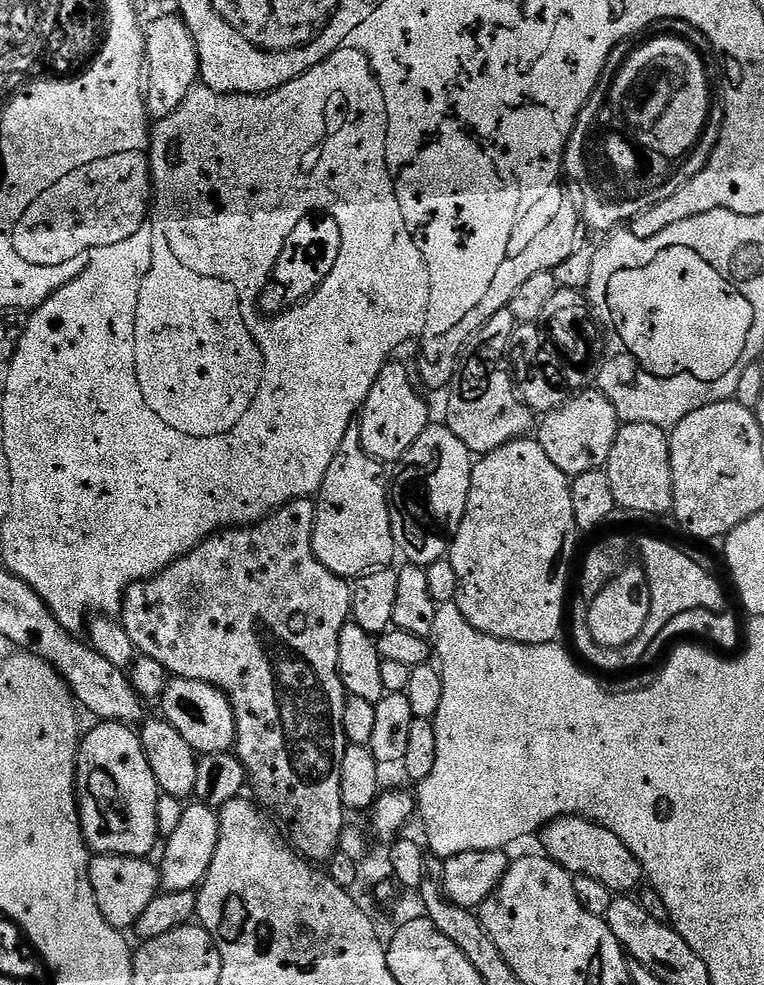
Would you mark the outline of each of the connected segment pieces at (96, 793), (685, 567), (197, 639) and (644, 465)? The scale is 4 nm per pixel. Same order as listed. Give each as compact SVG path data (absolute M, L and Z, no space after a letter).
M100 722L83 733L80 753L76 755L76 799L80 805L80 825L84 841L93 853L106 856L143 856L156 844L161 835L158 818L160 787L150 770L150 762L140 745L140 737L129 725L119 722Z
M648 536L640 544L640 556L640 564L647 574L650 586L651 608L641 633L634 638L634 644L640 644L640 640L644 640L644 632L648 632L648 628L652 628L652 636L648 636L648 642L654 642L659 631L671 618L676 618L678 614L688 610L708 609L711 612L723 612L727 609L728 604L719 582L700 563L678 547Z
M305 498L291 500L290 503L277 508L272 515L264 517L263 520L257 520L254 524L229 526L213 532L197 548L180 556L169 568L162 569L158 575L151 576L149 580L139 580L131 584L124 592L124 603L120 605L118 619L123 624L126 634L130 634L130 642L134 642L139 655L154 658L154 662L161 664L165 672L173 677L181 676L187 680L213 684L227 694L236 719L234 754L242 762L247 783L256 791L255 799L283 825L286 832L286 827L288 827L287 835L290 837L291 847L305 860L327 862L339 853L340 835L346 827L340 767L349 743L342 726L342 710L346 693L344 683L340 681L338 646L340 645L340 631L344 629L345 624L349 623L352 615L352 590L345 577L335 576L333 572L326 570L326 566L322 566L322 562L314 554L312 535L315 521L316 501L312 498Z
M650 422L621 423L606 465L617 509L641 512L644 516L664 516L672 512L672 467L668 438L669 433L665 429L650 426Z

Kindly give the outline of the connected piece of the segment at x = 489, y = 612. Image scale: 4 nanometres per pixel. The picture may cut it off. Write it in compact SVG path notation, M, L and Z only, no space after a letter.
M535 438L511 440L498 450L481 455L473 463L470 478L470 494L466 502L466 514L458 526L455 536L450 541L450 561L457 574L459 588L458 603L466 622L474 626L482 634L490 634L499 640L509 640L515 644L551 644L559 641L560 627L564 624L564 595L568 592L568 563L572 560L572 551L576 548L578 529L574 522L574 502L572 501L572 485L570 478L546 458L546 450Z

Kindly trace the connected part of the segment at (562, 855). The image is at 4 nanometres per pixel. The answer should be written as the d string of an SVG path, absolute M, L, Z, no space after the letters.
M563 816L544 825L543 836L543 851L548 859L562 865L573 877L598 878L598 882L602 882L602 886L614 894L632 894L641 887L644 872L638 858L630 854L618 834L595 824L593 820L587 820L585 816Z

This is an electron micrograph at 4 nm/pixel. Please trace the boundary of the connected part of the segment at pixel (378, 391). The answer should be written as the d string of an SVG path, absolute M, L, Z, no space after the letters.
M396 363L385 364L358 413L360 445L368 455L381 462L399 462L406 450L410 450L410 446L414 446L417 438L430 427L427 402L412 389L407 370Z

